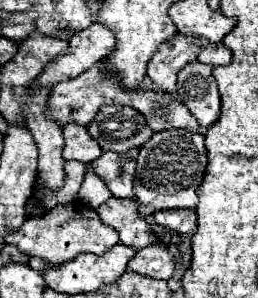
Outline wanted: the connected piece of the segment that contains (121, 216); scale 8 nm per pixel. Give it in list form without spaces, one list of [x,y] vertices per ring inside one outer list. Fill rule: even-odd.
[[[110,198],[104,206],[96,208],[96,214],[106,226],[112,226],[118,232],[122,244],[140,250],[142,246],[160,240],[150,232],[150,222],[146,218],[138,218],[136,208],[138,206],[134,206],[132,200]]]

